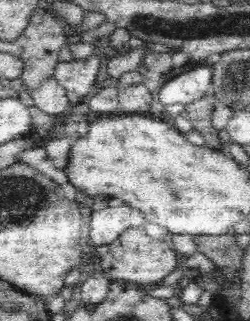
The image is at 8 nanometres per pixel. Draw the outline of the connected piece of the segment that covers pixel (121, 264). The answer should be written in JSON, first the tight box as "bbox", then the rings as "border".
{"bbox":[102,230,178,283],"border":[[[124,230],[120,238],[116,238],[110,244],[110,252],[102,255],[102,268],[107,276],[115,281],[127,281],[129,283],[158,283],[178,268],[178,251],[166,239],[154,239],[154,236],[146,236],[146,231]]]}

